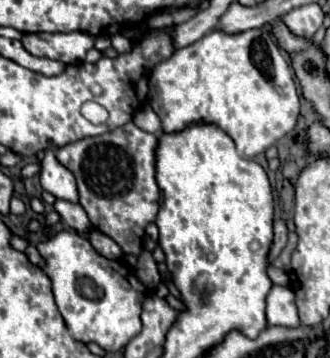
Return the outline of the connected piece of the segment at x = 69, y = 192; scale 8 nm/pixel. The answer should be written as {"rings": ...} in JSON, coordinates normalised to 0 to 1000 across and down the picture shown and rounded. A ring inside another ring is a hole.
{"rings":[[[136,422],[136,439],[124,450],[124,517],[136,534],[167,545],[173,556],[203,556],[203,561],[233,561],[233,517],[227,517],[227,489],[173,450],[161,422]]]}

